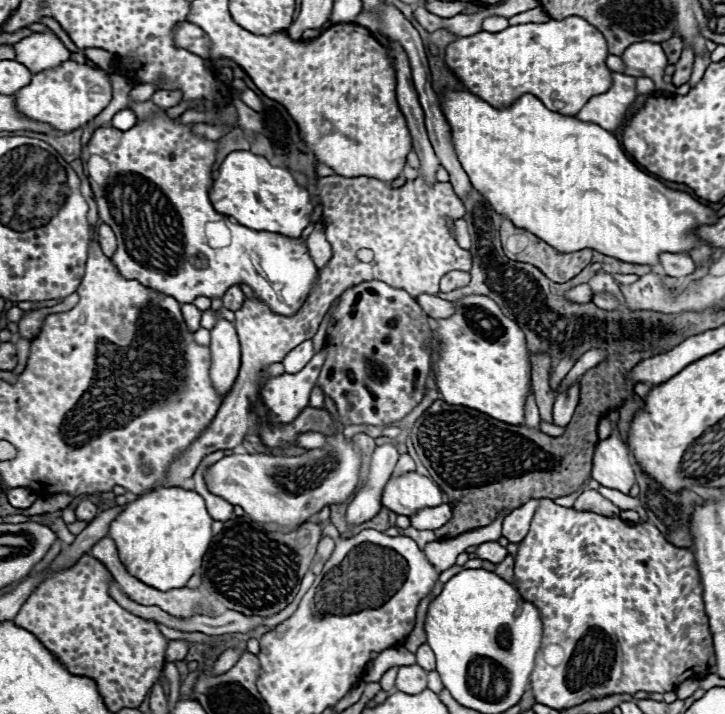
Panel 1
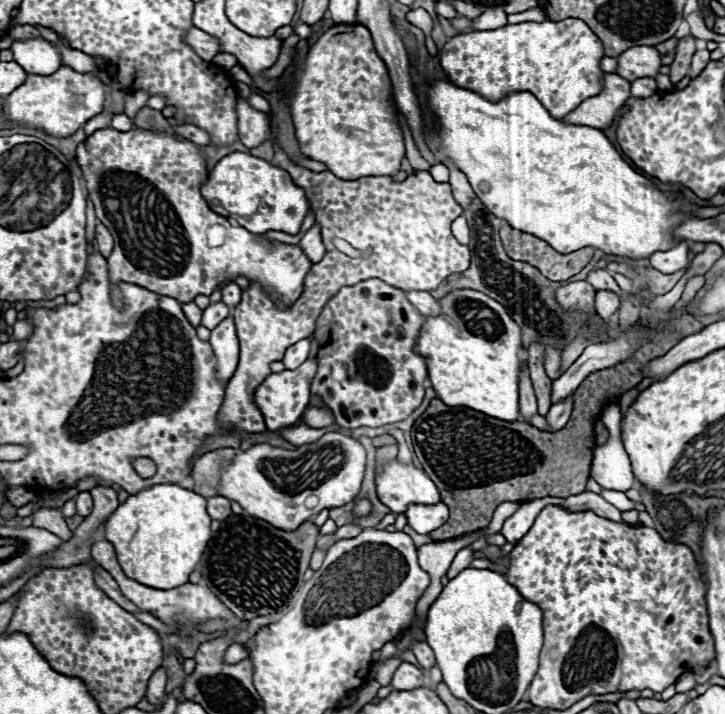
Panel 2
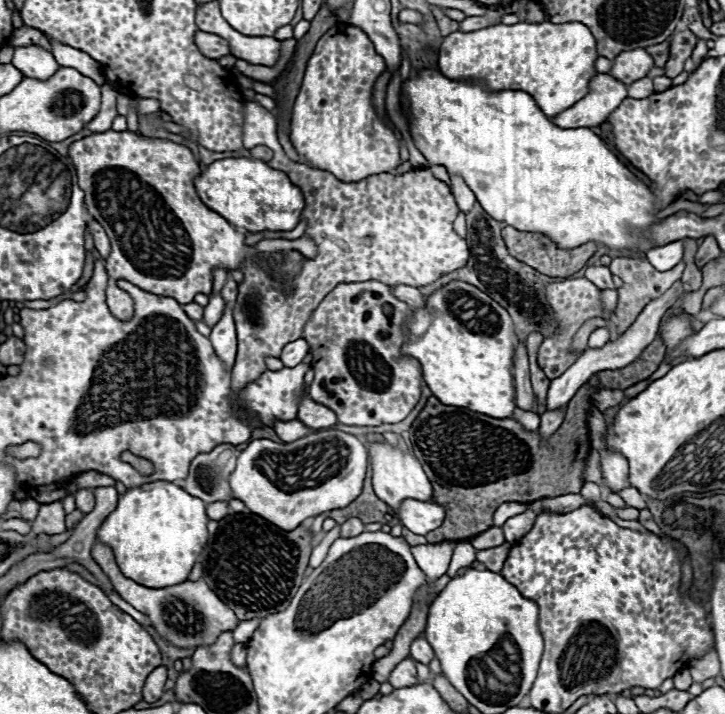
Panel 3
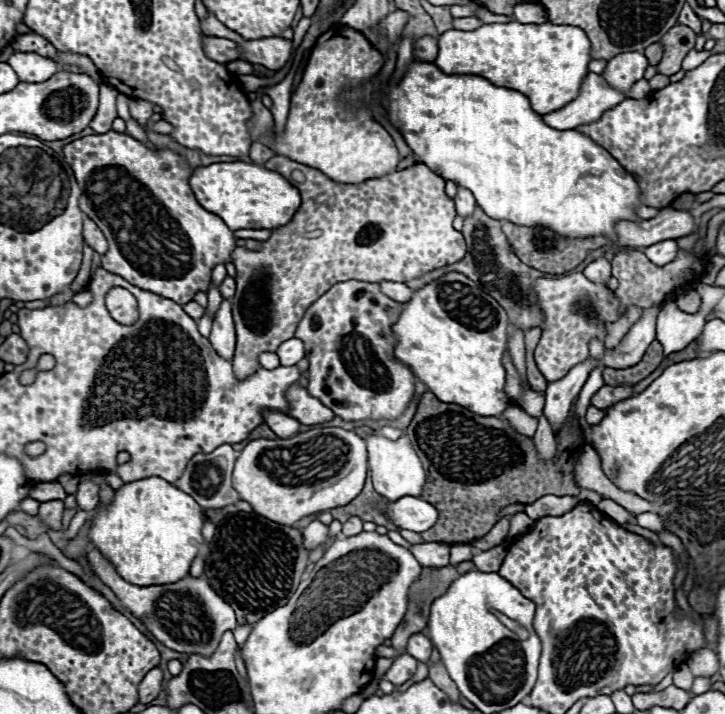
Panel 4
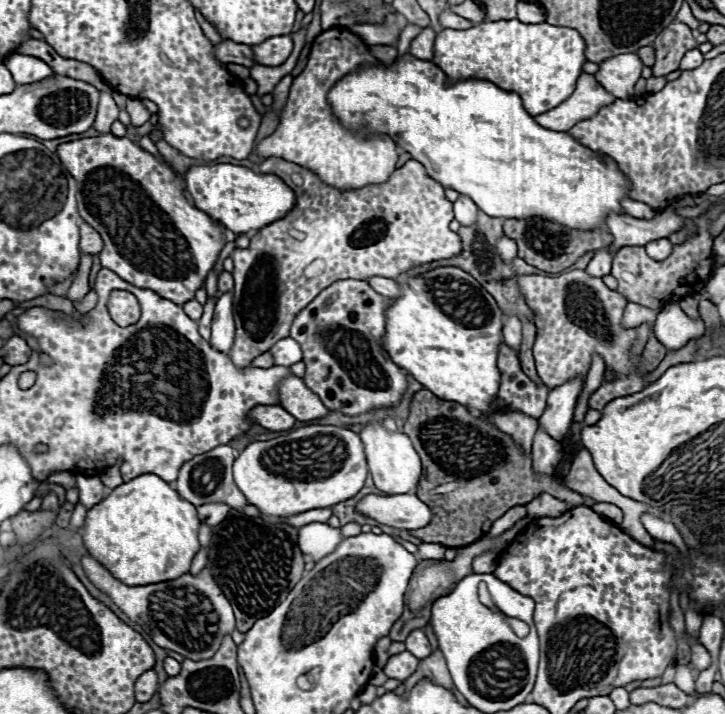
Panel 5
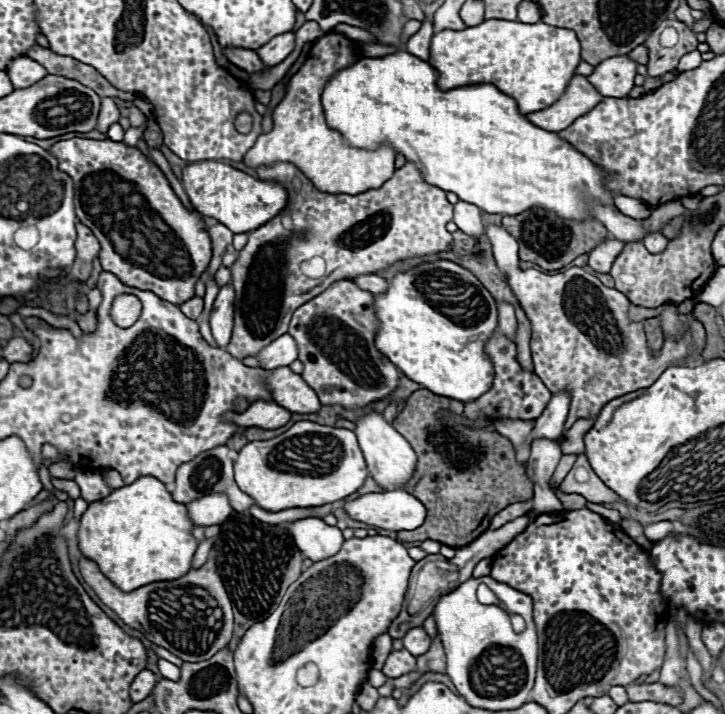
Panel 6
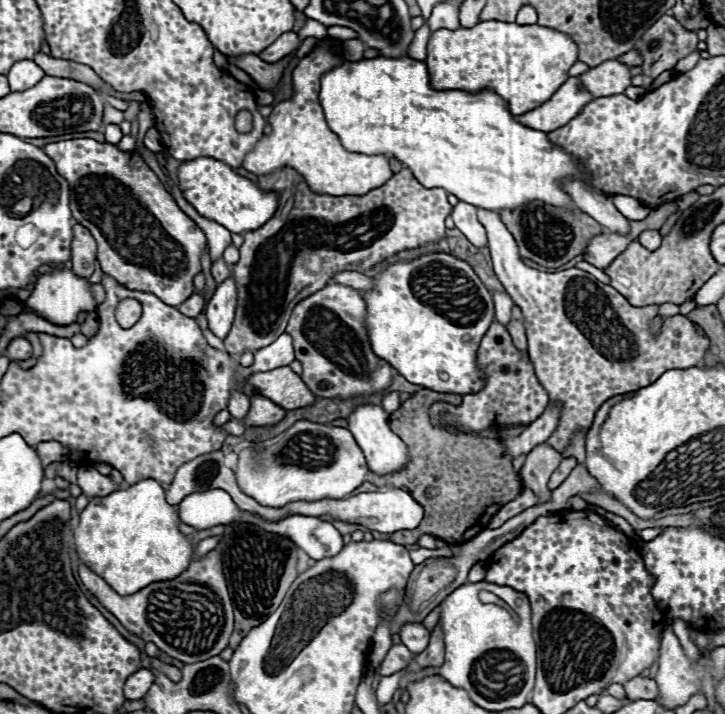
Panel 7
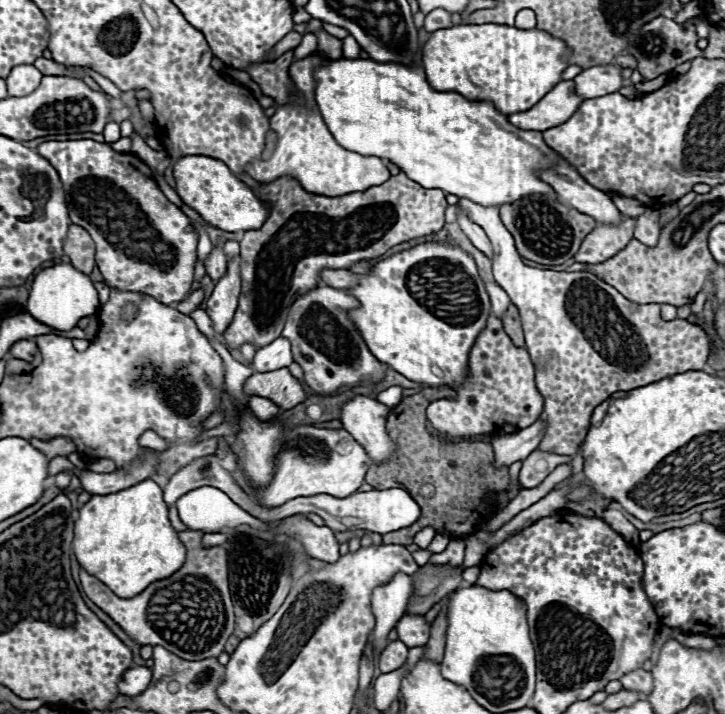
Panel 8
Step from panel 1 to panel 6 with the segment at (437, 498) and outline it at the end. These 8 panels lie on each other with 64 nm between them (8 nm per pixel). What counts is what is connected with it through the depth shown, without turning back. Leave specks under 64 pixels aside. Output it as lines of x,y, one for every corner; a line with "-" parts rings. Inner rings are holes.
370,412
362,420
358,420
354,432
358,436
368,470
370,470
372,478
376,480
376,484
386,490
402,490
414,476
414,468
418,462
416,452
410,448
408,440
402,434
398,434
378,412

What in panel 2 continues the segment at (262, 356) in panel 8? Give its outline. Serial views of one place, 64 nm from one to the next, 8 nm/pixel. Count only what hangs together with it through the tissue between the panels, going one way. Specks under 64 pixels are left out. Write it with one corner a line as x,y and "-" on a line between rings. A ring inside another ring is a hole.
306,338
306,340
300,340
298,344
294,344
286,350
282,364
286,366
286,370
294,370
308,360
308,354
310,354
310,340

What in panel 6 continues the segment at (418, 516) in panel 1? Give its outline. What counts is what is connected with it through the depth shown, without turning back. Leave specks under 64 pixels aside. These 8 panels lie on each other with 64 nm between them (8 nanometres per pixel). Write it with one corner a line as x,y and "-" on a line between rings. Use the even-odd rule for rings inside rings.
370,492
344,504
344,510
360,522
386,530
416,530
426,520
424,504
404,492

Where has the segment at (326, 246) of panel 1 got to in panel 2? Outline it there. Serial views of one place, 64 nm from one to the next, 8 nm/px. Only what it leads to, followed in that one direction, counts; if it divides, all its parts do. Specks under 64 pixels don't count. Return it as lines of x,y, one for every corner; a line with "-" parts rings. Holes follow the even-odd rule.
314,224
314,226
306,232
306,236
298,242
298,246
304,248
304,252
308,254
308,258
310,258
312,262
320,262
320,260
324,258
324,254
326,254
326,246
324,246
322,236
320,236
320,226

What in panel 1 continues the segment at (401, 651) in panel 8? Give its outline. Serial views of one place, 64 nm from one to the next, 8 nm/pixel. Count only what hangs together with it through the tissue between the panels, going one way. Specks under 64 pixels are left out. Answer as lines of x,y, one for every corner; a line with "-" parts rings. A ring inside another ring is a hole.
418,664
402,666
398,670
396,690
398,692
422,692
422,690
426,690
426,670
420,668

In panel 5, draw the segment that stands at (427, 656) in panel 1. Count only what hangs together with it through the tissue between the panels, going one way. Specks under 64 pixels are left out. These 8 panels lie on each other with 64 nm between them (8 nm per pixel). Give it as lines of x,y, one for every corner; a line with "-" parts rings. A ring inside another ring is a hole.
414,630
414,632
410,632
410,636
406,638
406,650
408,652
412,652
418,660
424,660
426,656
430,656
430,642
428,642
428,638
426,638
426,634
422,632
422,630

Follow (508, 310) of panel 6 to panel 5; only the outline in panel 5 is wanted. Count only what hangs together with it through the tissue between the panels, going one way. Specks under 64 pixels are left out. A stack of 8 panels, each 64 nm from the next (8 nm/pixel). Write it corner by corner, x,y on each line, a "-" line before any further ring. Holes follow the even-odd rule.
508,316
502,328
504,334
504,342
510,344
510,348
514,348
516,352
520,352
520,344
522,344
522,324
516,316

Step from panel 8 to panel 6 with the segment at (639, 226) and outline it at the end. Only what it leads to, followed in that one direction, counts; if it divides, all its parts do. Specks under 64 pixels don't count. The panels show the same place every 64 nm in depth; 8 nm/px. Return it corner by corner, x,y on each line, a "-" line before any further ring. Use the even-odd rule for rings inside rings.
650,234
642,240
642,244
648,248
650,254
658,254
658,252
664,252
668,248
668,240
662,234

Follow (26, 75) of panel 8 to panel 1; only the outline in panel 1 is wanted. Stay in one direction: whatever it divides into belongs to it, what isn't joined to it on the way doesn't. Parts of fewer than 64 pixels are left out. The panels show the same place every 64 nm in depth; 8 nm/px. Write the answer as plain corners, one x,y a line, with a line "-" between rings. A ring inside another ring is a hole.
34,32
14,44
16,60
22,62
32,74
54,68
68,60
72,52
62,44
62,40
52,32

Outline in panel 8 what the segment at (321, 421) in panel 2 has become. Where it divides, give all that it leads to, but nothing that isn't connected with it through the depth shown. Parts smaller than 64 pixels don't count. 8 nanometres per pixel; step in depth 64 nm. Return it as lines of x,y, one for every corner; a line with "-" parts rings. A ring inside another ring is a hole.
288,368
272,372
254,372
244,384
244,394
268,398
282,410
290,410
308,400
302,384
288,372

